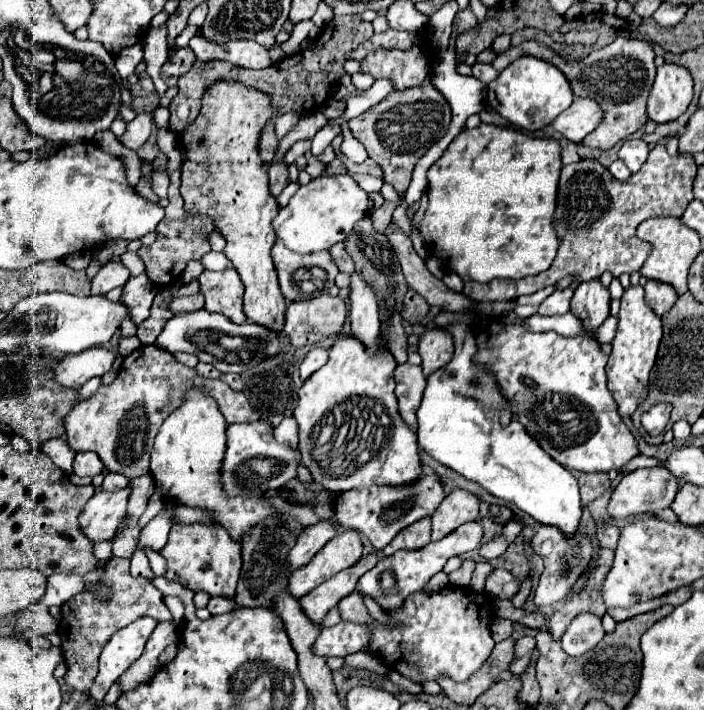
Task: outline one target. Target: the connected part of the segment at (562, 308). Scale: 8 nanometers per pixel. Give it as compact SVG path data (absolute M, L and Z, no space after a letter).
M573 287L567 289L557 289L553 295L549 295L541 305L539 313L541 315L557 315L557 313L567 313L569 311L569 301L573 297Z

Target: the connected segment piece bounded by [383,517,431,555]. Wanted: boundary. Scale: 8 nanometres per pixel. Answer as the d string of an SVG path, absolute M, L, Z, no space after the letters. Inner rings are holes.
M427 517L423 521L417 521L415 525L409 525L407 529L403 529L403 533L399 533L399 537L395 537L395 541L391 541L391 545L387 545L387 549L383 549L383 553L393 555L399 549L421 549L429 541L431 541L431 519Z

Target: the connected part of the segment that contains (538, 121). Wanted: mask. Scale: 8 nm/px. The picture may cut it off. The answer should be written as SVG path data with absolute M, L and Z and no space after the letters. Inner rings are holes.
M521 57L519 61L513 61L511 67L499 73L499 77L495 79L495 87L493 83L487 85L487 105L493 107L509 123L523 127L527 131L547 127L571 103L573 103L573 93L563 73L559 73L559 69L551 67L547 61L537 57Z

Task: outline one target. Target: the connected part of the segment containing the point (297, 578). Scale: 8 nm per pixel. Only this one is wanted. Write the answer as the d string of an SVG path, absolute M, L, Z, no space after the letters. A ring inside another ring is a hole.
M345 529L339 531L303 569L297 569L291 579L287 589L295 599L307 595L315 587L319 587L323 581L333 577L335 573L353 567L361 559L363 545L359 541L357 531Z

